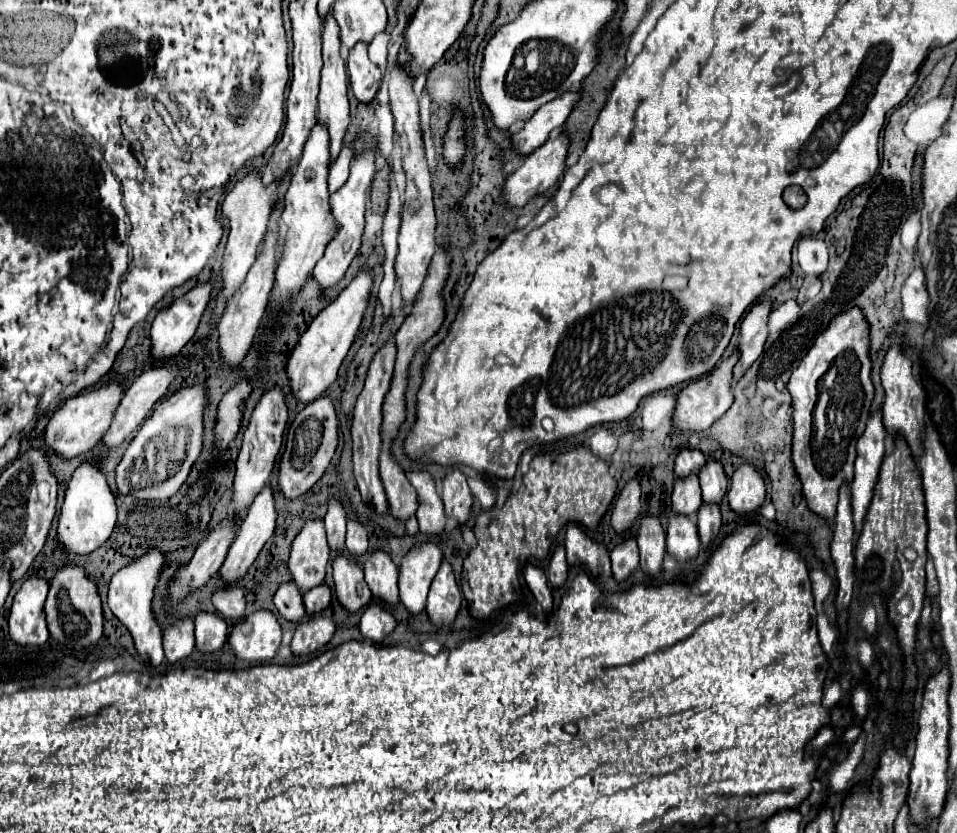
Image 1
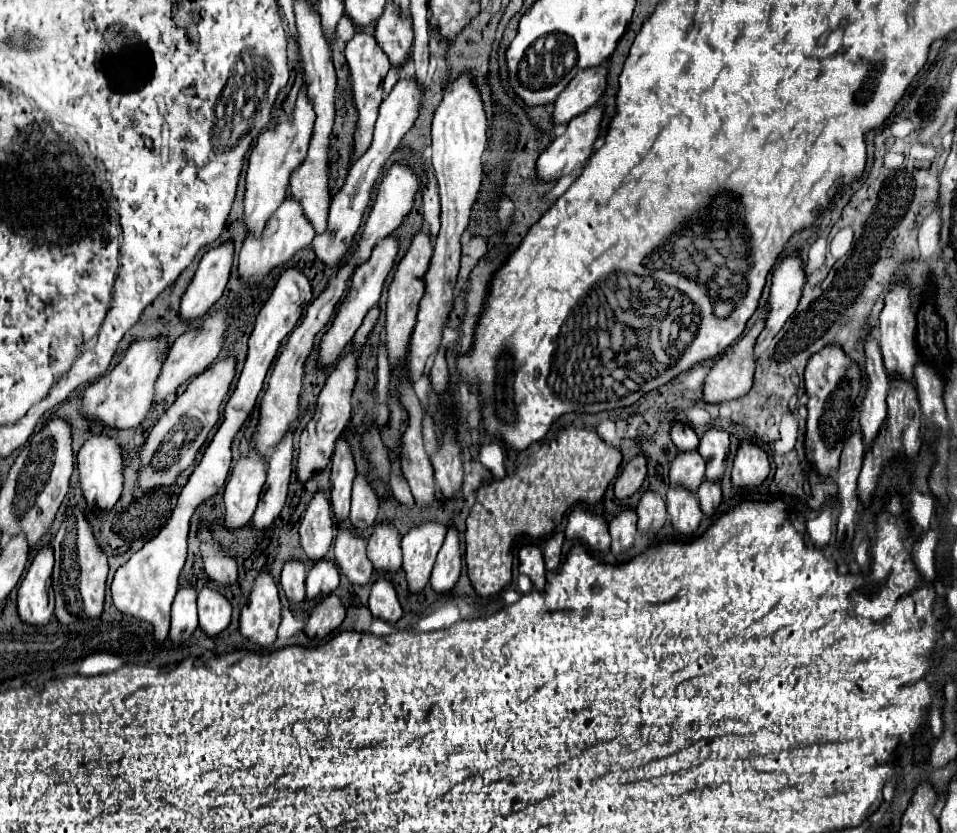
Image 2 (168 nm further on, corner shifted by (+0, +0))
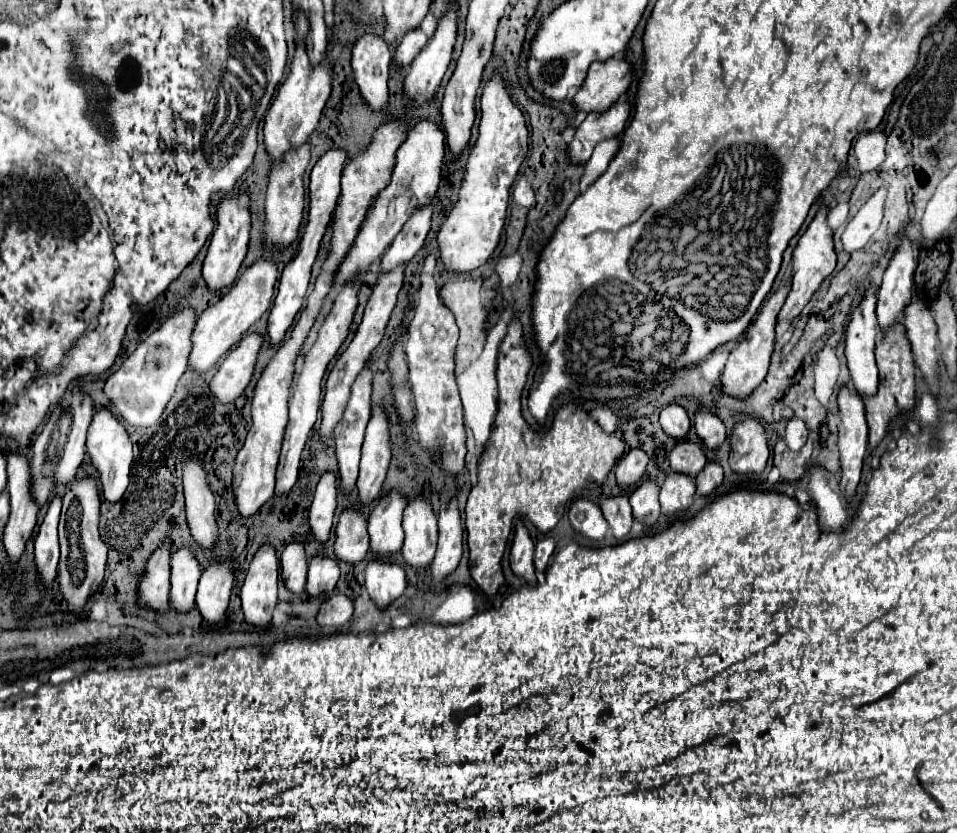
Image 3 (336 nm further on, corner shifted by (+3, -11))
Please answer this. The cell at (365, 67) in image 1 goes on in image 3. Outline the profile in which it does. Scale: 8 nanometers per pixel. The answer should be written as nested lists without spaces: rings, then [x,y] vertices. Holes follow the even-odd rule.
[[[365,34],[357,40],[353,48],[351,66],[361,96],[373,110],[383,110],[387,106],[389,64],[391,64],[391,50],[381,36]]]

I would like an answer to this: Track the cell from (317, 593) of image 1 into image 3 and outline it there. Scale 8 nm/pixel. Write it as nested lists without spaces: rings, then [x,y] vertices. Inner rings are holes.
[[[315,556],[309,562],[309,576],[307,576],[307,592],[311,596],[329,594],[339,580],[339,566],[329,556]]]

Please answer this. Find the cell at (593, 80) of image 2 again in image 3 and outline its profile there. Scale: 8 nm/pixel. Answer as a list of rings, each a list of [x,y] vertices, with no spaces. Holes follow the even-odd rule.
[[[625,58],[593,62],[585,84],[575,94],[575,108],[585,112],[605,112],[627,92],[631,80],[631,64]]]

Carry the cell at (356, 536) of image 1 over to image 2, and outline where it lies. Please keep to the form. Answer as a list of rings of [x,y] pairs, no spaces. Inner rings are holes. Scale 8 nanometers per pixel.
[[[358,475],[354,479],[354,489],[352,489],[352,511],[350,511],[350,523],[352,527],[362,533],[368,527],[374,525],[378,511],[378,499],[374,493],[374,487],[368,483],[366,477]]]

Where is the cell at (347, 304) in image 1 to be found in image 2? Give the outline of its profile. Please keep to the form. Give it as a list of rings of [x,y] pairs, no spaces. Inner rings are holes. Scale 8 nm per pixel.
[[[396,237],[384,239],[382,243],[378,243],[378,245],[372,249],[370,259],[364,261],[364,263],[360,263],[360,267],[356,267],[356,271],[354,271],[354,275],[352,275],[350,291],[348,291],[348,295],[344,297],[344,301],[340,303],[340,307],[338,307],[338,311],[336,311],[336,315],[334,315],[334,321],[328,325],[328,331],[324,331],[324,335],[322,335],[322,339],[320,339],[320,345],[318,345],[318,367],[326,369],[326,367],[330,367],[332,363],[338,361],[340,353],[342,353],[344,347],[352,341],[354,333],[356,333],[358,327],[362,325],[366,313],[378,303],[380,293],[382,293],[384,279],[386,279],[388,271],[392,269],[396,251],[398,251]]]

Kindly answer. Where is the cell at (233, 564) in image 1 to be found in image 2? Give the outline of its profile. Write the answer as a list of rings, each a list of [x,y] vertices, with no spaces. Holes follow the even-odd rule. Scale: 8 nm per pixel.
[[[298,421],[292,425],[288,435],[280,441],[280,445],[274,449],[272,457],[268,459],[268,475],[266,483],[260,495],[260,503],[252,517],[252,529],[264,531],[272,527],[272,523],[278,519],[286,495],[288,495],[288,483],[292,475],[292,431],[298,427]]]

